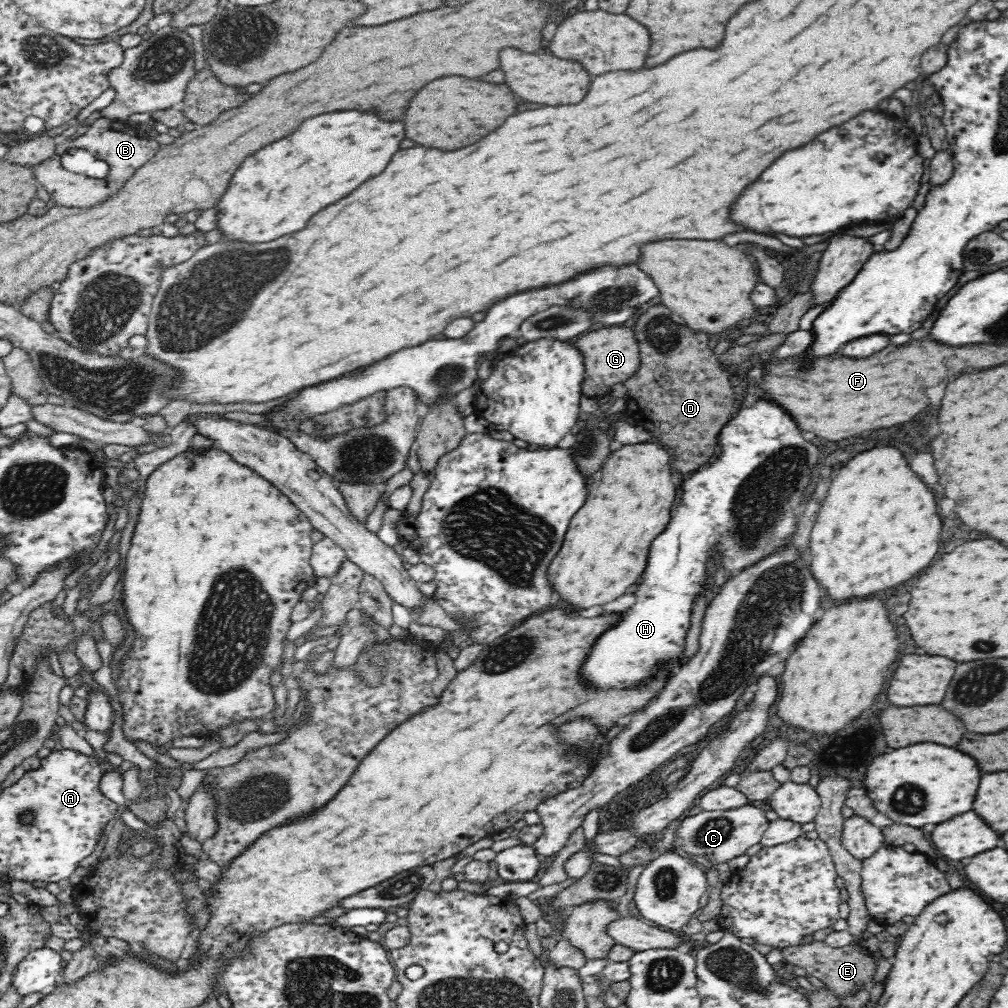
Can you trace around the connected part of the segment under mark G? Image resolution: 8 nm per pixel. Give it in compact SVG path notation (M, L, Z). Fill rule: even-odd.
M630 325L608 326L599 330L590 330L586 336L572 341L573 347L582 355L584 365L584 380L581 385L581 394L591 399L608 396L612 386L624 383L639 365L638 343L631 333Z

